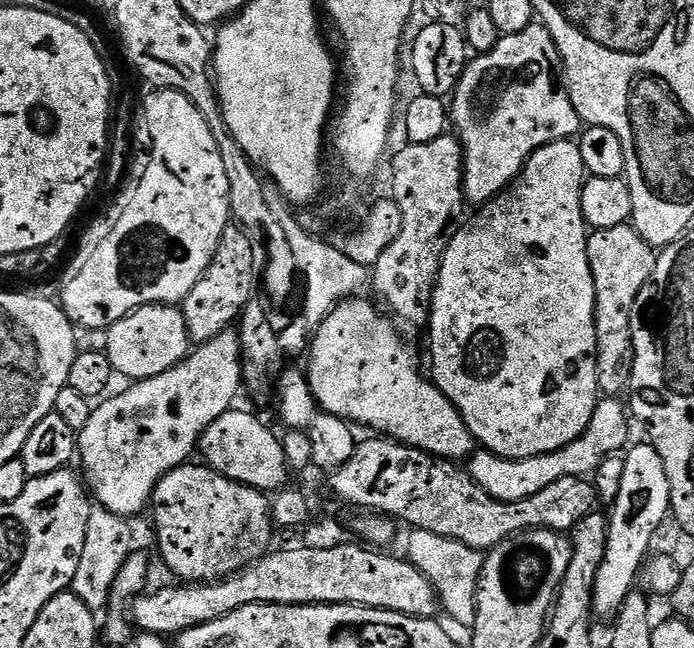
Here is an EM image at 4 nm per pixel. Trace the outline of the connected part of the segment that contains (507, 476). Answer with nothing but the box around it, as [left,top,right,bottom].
[466,398,630,502]

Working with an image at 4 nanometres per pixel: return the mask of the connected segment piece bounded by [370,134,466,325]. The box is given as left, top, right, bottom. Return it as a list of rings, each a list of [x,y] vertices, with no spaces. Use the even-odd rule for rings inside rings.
[[[452,134],[442,135],[434,142],[405,143],[403,147],[404,149],[392,160],[392,192],[390,192],[391,199],[396,201],[401,210],[401,232],[386,246],[381,257],[376,261],[375,267],[371,269],[371,287],[380,295],[379,303],[397,321],[409,320],[412,324],[423,325],[427,321],[428,313],[432,311],[432,291],[436,289],[436,275],[440,272],[440,259],[444,256],[445,236],[453,227],[452,215],[466,204],[464,149]]]

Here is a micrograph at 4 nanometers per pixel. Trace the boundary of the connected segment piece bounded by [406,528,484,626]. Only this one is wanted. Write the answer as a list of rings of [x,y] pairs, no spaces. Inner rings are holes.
[[[417,528],[409,531],[407,559],[432,583],[436,591],[439,607],[448,611],[452,620],[460,624],[475,625],[476,623],[476,587],[480,571],[484,565],[484,556],[477,549],[463,544],[454,538],[442,538],[438,534],[430,534]]]

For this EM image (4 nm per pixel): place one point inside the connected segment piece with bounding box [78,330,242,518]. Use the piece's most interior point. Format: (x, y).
(130, 441)

